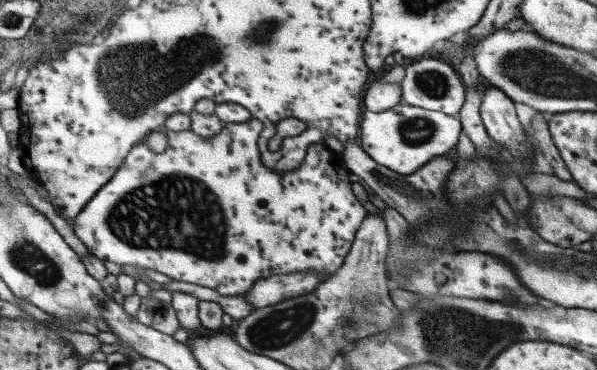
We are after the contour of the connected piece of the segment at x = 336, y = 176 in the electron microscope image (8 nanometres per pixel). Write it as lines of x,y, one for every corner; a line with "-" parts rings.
253,118
247,123
225,123
221,133
203,139
193,129
185,131
165,130
168,136
168,146
161,153
154,153
146,143
142,142
131,149
126,162
115,173
114,178
89,202
85,209
75,218
72,230
80,238
88,251
104,262
112,261
119,265
133,265
137,269
147,269
158,272
177,281
195,283
203,287
216,289
221,295
238,296
249,293
254,289
256,282
271,278
279,274
295,274
302,271
317,272
323,274
323,279
334,277
339,269
346,263
347,254
350,253
354,241
358,235
358,229
370,214
363,203
355,195
353,184
351,184
351,173
345,162
344,154
330,148
326,142
317,142
311,145
305,162
295,171
283,174
273,171
271,167
262,163
262,149
259,147
259,138
262,137
264,123

